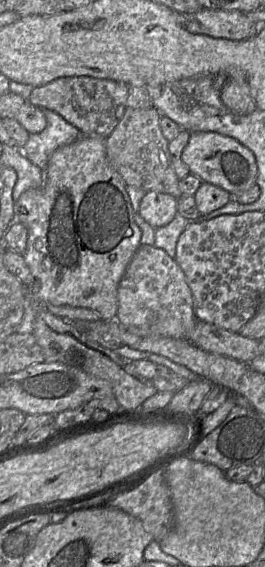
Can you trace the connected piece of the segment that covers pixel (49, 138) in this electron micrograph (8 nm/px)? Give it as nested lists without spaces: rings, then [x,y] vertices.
[[[42,109],[46,128],[37,134],[30,134],[22,153],[34,165],[45,171],[51,154],[58,148],[69,145],[82,137],[80,131],[57,113]]]

